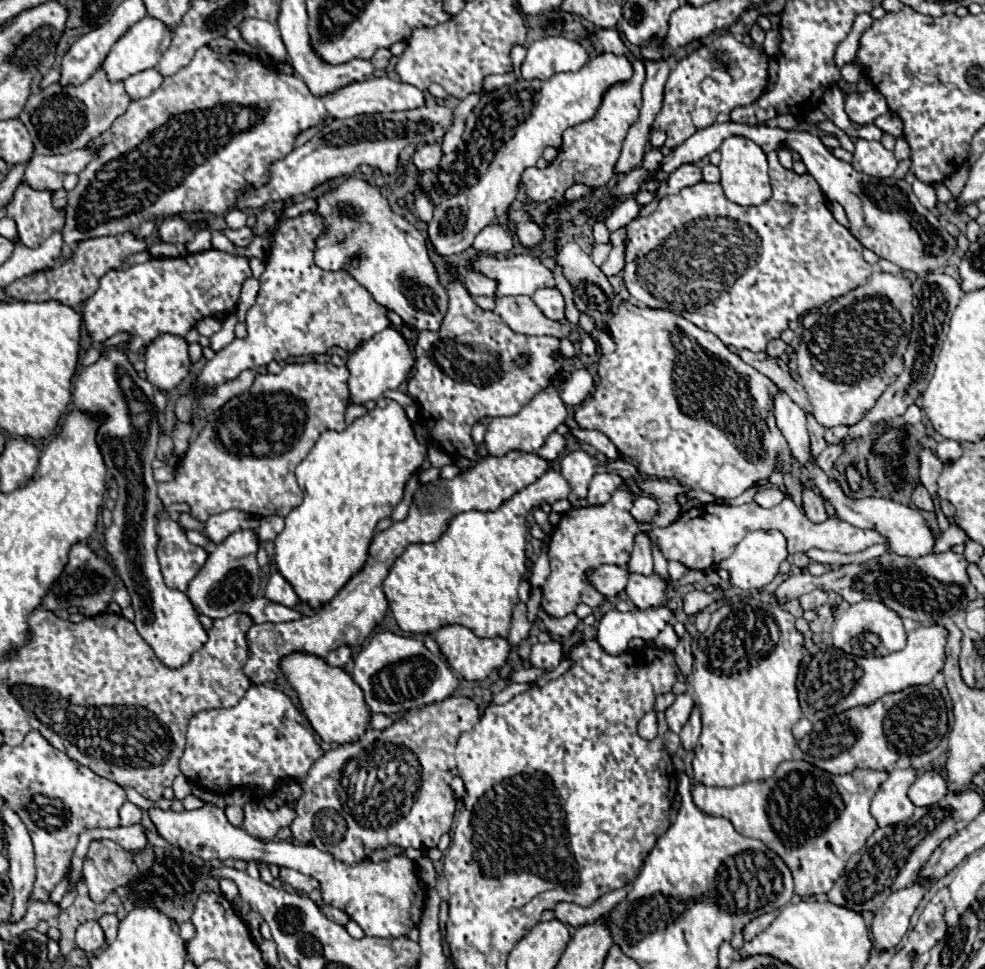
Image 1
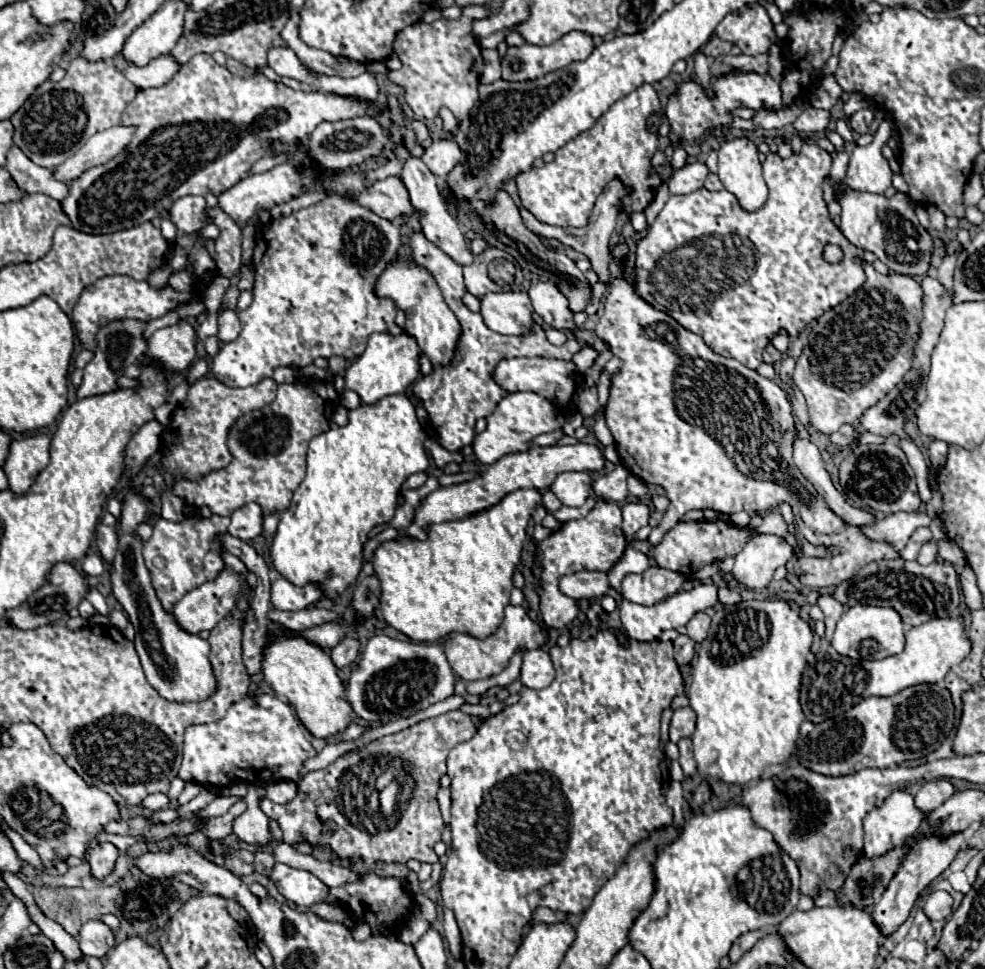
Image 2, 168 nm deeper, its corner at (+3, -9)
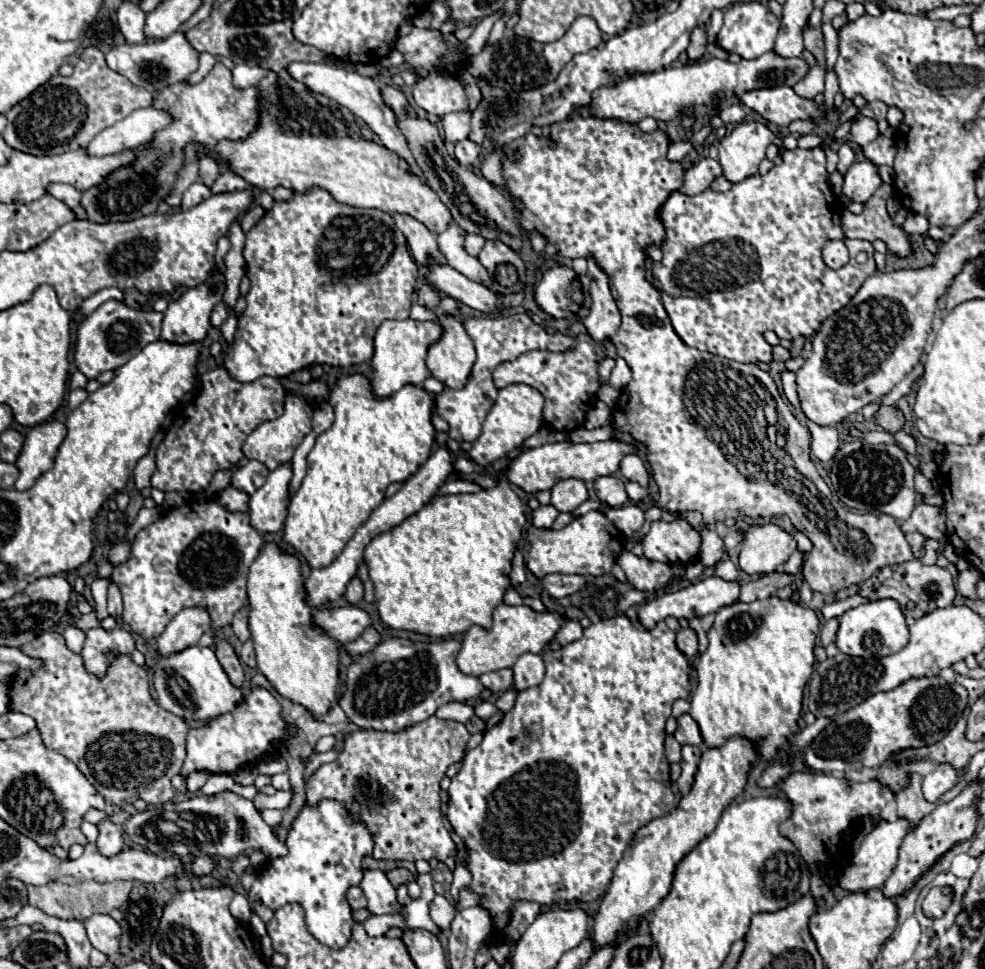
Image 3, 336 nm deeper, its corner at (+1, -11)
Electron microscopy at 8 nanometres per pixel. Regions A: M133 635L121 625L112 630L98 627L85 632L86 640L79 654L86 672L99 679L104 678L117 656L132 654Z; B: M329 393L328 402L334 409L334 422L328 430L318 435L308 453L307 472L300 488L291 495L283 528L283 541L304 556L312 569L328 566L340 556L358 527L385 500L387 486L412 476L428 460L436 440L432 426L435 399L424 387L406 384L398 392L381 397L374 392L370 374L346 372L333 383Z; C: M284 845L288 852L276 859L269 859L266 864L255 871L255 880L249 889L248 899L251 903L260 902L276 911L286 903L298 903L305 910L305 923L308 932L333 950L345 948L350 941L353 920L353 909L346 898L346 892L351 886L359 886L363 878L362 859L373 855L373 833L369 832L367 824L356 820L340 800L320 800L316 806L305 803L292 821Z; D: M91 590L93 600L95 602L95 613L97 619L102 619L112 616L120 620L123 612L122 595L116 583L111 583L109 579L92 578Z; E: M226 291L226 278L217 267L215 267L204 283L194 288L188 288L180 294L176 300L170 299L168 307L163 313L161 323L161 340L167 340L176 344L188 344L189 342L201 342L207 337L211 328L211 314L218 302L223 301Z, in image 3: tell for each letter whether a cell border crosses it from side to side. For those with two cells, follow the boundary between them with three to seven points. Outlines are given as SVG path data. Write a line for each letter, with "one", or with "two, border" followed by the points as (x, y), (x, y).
A: one
B: one
C: one
D: two, border (110, 582), (106, 592), (106, 608), (109, 614)
E: one

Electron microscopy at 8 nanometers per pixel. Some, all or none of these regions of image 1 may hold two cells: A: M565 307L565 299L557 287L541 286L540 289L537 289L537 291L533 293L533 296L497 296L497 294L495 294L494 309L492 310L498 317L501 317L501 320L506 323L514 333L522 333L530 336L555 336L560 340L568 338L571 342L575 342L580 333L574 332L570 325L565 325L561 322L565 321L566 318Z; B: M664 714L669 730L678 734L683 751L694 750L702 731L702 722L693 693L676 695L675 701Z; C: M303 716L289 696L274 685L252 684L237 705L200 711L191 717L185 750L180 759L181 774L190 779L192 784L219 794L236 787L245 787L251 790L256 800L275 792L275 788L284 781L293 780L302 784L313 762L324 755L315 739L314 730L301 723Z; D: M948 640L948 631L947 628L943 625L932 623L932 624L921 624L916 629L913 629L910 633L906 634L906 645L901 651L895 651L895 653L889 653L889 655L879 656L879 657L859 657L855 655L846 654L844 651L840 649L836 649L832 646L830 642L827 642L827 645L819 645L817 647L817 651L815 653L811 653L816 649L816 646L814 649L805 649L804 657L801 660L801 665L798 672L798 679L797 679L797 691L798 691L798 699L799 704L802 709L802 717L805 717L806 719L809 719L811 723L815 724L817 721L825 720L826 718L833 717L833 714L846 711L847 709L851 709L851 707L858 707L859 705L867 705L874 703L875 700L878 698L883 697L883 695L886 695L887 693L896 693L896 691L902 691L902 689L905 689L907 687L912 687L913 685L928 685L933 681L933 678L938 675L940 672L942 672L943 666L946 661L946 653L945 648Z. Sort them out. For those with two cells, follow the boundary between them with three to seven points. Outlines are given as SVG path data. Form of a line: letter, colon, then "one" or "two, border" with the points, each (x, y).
A: two, border (532, 296), (534, 304), (548, 318), (560, 322)
B: two, border (695, 705), (688, 719), (679, 733)
C: one
D: one

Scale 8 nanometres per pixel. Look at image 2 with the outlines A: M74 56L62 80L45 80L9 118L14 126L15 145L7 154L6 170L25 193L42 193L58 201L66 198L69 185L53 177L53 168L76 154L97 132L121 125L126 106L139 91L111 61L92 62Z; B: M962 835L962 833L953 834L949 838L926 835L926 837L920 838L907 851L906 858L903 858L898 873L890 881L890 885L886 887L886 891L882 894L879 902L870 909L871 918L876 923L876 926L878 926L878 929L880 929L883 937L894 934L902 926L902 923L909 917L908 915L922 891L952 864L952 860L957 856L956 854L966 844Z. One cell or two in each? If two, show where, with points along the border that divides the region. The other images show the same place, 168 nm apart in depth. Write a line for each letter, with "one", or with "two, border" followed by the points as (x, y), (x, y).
A: two, border (14, 145), (31, 161), (47, 167), (51, 171)
B: one

